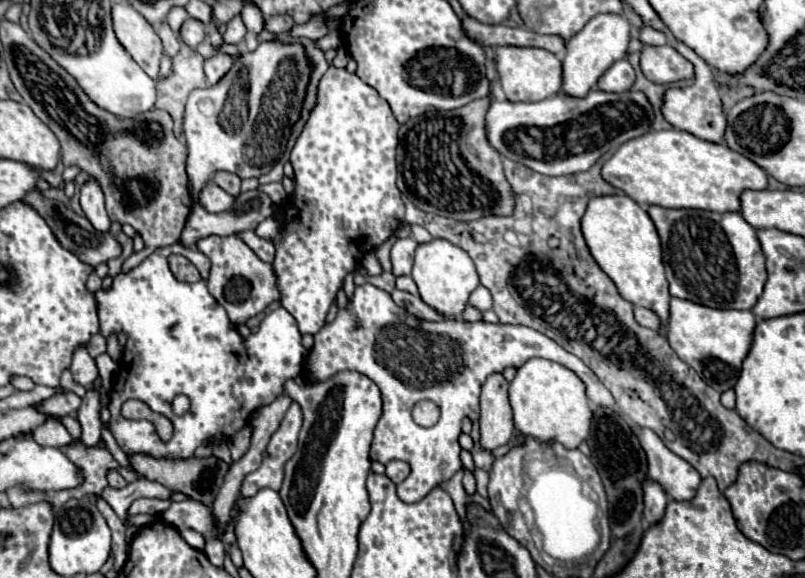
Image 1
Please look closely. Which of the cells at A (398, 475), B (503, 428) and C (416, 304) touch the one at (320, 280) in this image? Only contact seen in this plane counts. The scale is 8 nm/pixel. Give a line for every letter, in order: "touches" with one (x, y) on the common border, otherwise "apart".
A: apart
B: apart
C: apart

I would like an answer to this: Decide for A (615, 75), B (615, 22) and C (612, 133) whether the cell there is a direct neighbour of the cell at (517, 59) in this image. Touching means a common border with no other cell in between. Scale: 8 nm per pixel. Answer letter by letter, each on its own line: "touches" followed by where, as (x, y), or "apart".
A: apart
B: touches (562, 74)
C: touches (530, 101)

